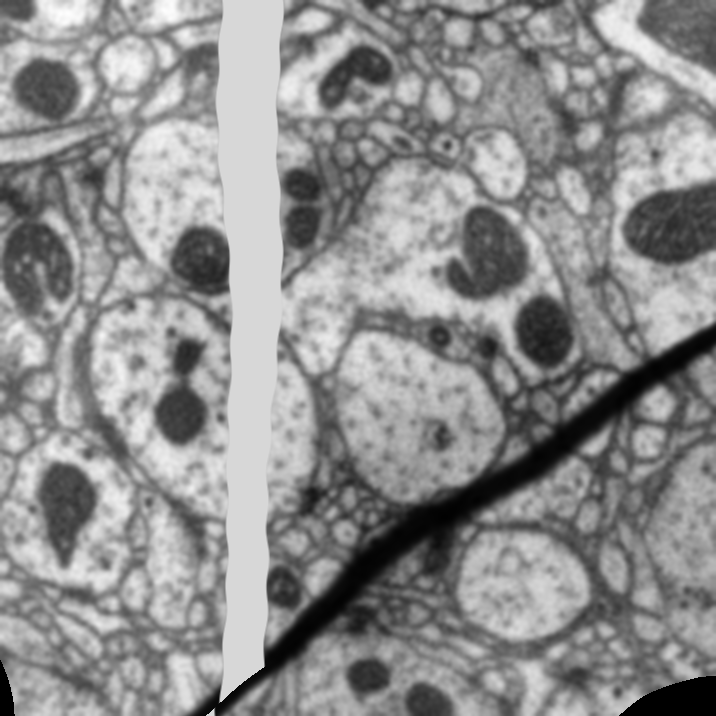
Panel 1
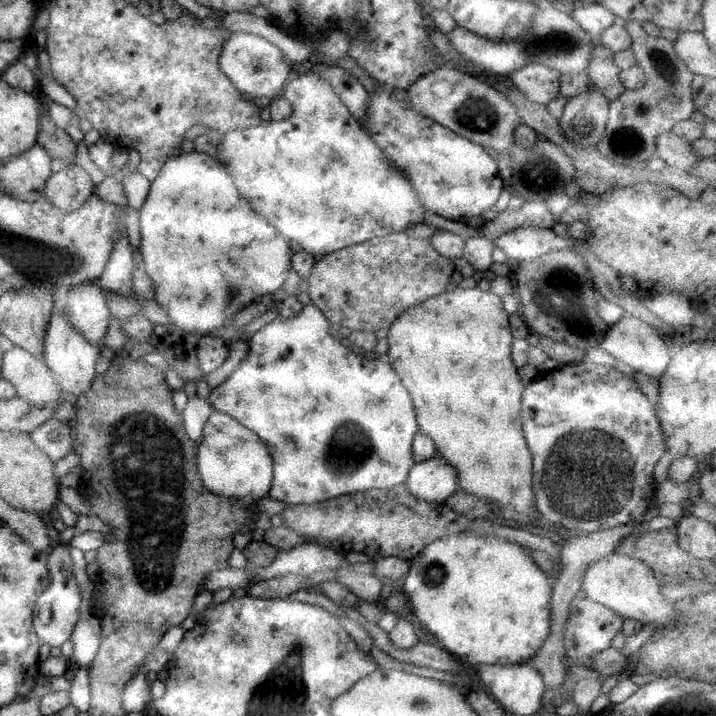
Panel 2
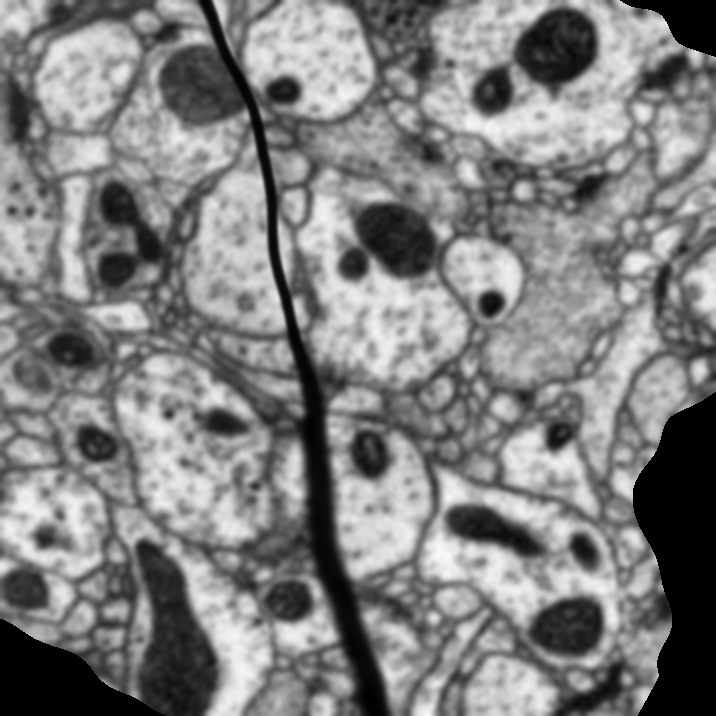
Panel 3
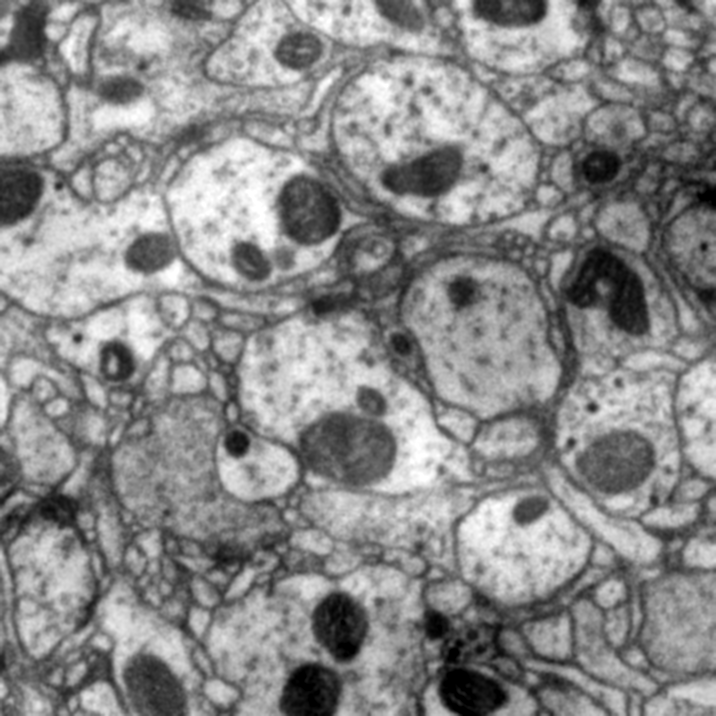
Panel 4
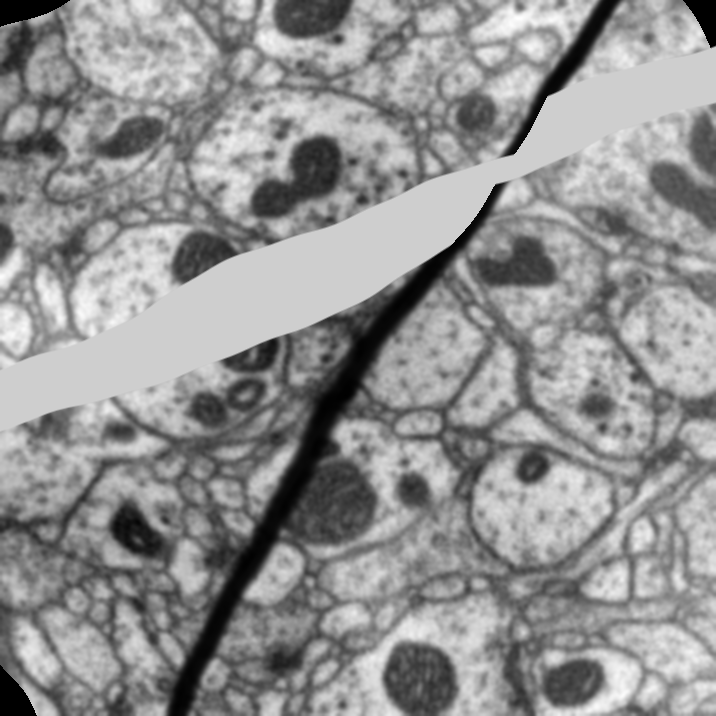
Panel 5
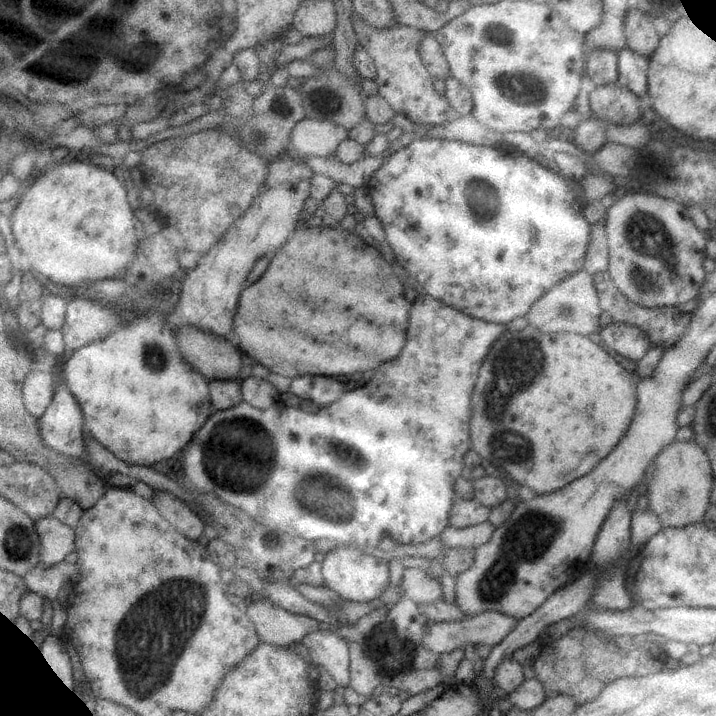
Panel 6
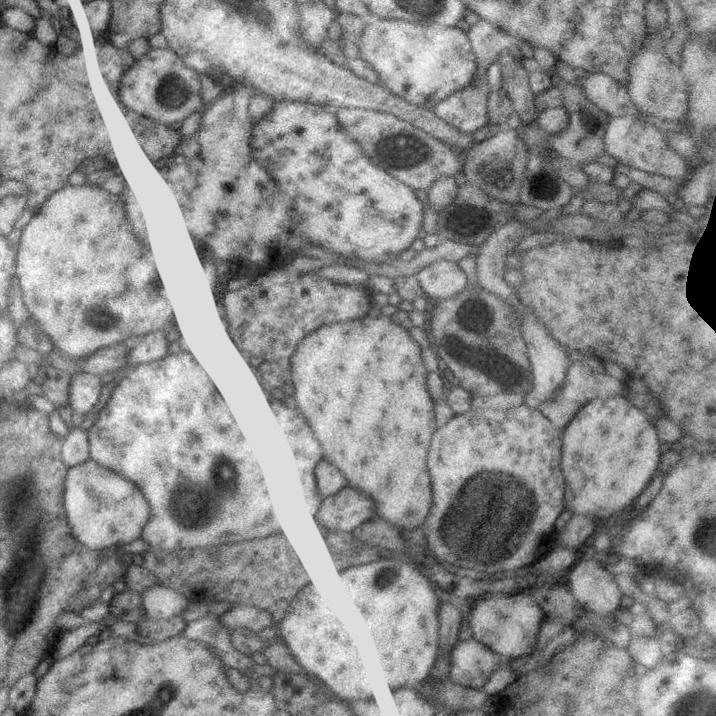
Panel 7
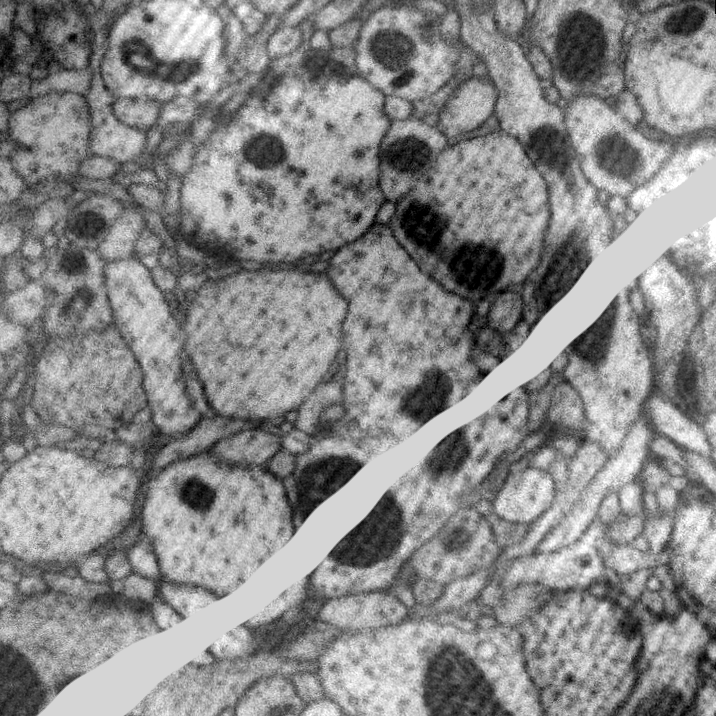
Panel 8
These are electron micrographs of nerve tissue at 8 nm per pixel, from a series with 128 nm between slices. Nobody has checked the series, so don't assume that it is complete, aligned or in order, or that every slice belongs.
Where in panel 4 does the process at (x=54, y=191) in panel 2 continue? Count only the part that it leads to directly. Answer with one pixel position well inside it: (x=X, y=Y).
(x=110, y=178)

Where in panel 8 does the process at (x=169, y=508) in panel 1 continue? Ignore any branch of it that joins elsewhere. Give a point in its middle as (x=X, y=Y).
(x=111, y=139)

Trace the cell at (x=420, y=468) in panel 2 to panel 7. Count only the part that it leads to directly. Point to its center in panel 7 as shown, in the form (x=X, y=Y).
(x=348, y=510)

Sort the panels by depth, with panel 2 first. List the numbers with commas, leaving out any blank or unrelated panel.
2, 7, 3, 4, 5, 1, 6, 8

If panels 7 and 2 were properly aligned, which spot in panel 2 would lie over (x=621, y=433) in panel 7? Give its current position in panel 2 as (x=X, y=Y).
(x=715, y=391)

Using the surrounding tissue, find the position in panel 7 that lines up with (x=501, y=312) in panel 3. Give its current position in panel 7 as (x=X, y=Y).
(x=71, y=488)

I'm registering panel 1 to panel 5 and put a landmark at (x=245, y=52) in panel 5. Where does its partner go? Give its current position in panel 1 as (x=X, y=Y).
(x=55, y=417)

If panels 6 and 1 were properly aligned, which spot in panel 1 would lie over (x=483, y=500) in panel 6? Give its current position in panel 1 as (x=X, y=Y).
(x=356, y=155)

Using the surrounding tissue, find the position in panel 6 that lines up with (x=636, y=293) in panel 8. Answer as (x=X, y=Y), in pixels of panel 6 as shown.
(x=587, y=549)

